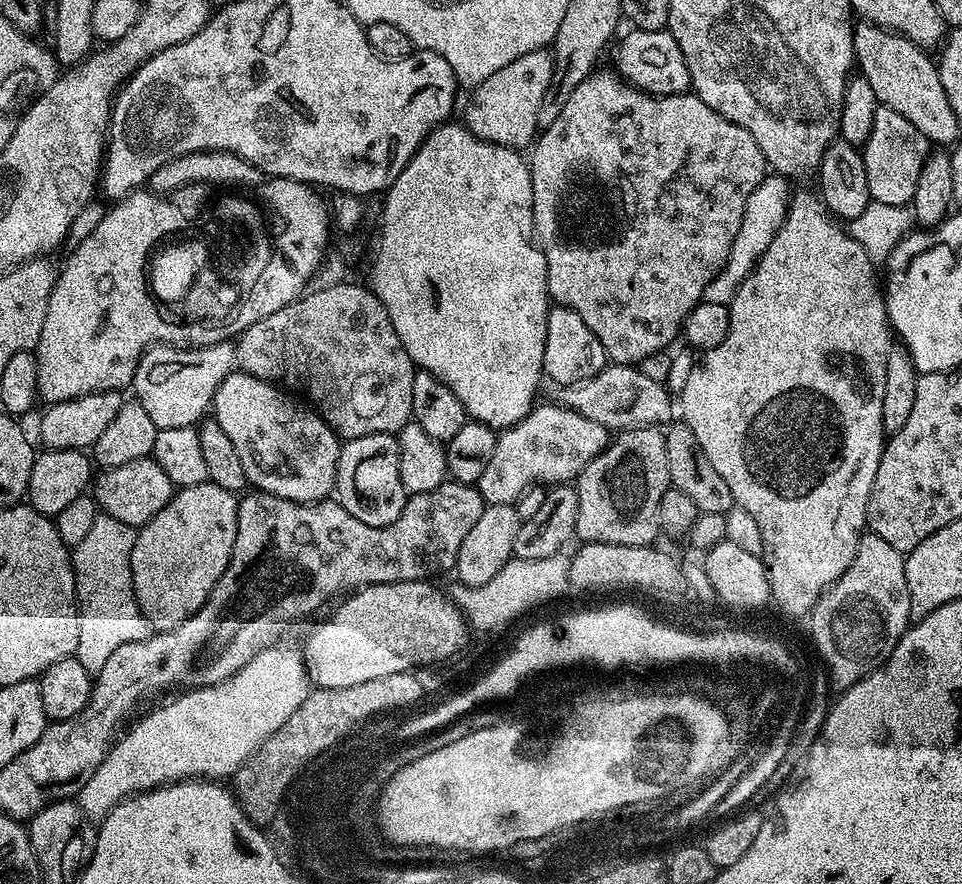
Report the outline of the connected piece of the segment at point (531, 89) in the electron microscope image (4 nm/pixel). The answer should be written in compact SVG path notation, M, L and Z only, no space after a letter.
M547 51L522 54L471 89L469 96L472 97L464 108L462 123L480 140L513 150L527 149L537 135L536 115L540 112L540 103L545 103L551 82L552 58Z

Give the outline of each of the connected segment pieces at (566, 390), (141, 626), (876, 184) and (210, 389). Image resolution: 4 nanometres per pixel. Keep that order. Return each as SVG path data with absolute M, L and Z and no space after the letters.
M609 363L598 374L559 389L559 403L586 418L593 419L609 430L627 430L641 426L660 426L674 412L674 404L668 401L667 387L642 374L631 364Z
M97 515L90 534L75 545L71 553L72 569L76 572L76 598L80 605L80 629L76 660L90 673L102 670L106 658L126 642L138 642L154 632L142 614L132 589L130 554L136 545L133 525L118 522L113 516Z
M880 106L874 114L874 126L870 130L870 138L862 146L862 155L866 166L866 182L872 200L886 206L911 205L914 190L918 190L918 174L922 172L925 158L930 155L930 141L902 114Z
M208 342L203 346L153 346L140 357L131 387L142 410L150 414L157 429L199 425L211 409L216 387L234 368L234 348L231 343Z

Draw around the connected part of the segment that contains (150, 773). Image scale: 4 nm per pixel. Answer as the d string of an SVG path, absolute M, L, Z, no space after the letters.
M282 647L268 648L245 659L233 676L217 679L214 686L177 695L177 700L162 705L128 733L125 731L78 793L78 803L85 814L103 818L129 796L161 784L189 778L231 777L308 697L310 681L301 649Z

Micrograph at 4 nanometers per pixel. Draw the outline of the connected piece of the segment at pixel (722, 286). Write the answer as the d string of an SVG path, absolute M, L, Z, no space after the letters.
M779 174L765 175L764 181L754 189L750 194L750 198L744 207L742 220L734 229L732 238L732 249L728 255L728 261L724 263L723 268L716 274L716 279L711 280L706 287L704 287L704 295L702 297L703 303L706 304L722 304L727 305L731 301L733 292L740 287L741 282L750 275L750 273L757 267L760 256L770 246L770 242L776 236L776 231L784 225L784 217L788 215L788 205L790 203L790 191L788 192L789 181Z

